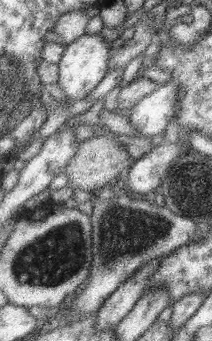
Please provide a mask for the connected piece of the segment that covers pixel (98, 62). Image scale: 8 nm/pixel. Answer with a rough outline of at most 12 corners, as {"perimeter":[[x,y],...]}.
{"perimeter":[[100,33],[65,45],[57,64],[66,99],[81,100],[107,72]]}

